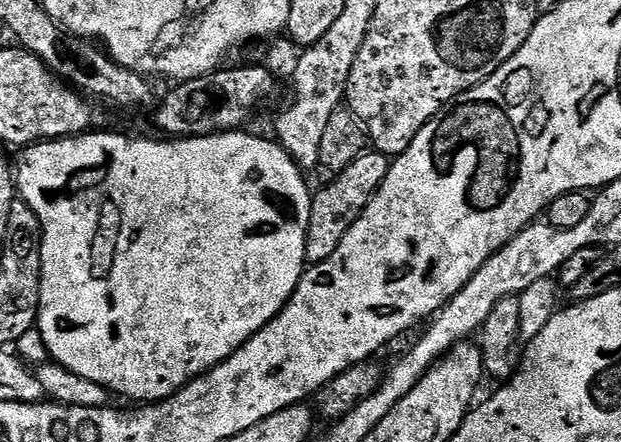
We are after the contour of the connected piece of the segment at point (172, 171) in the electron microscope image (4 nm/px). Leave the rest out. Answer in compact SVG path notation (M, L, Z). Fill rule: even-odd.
M227 130L227 131L226 131L226 133L224 133L224 134L203 134L203 135L201 135L201 136L178 136L178 137L175 137L175 138L174 138L174 139L173 139L173 140L164 140L164 141L168 141L168 142L153 142L153 140L152 140L152 139L150 139L150 138L138 138L138 139L136 139L136 140L135 140L135 142L133 142L133 140L132 140L132 139L130 139L130 138L125 138L125 136L124 136L124 135L122 135L122 134L98 134L98 133L99 133L99 132L87 132L87 133L84 133L84 134L80 134L80 135L78 135L78 137L76 137L76 138L60 138L60 139L58 139L58 141L57 141L57 142L36 142L36 143L34 143L34 145L32 145L32 146L27 146L27 147L25 147L25 149L23 149L23 150L22 150L22 151L21 151L21 154L22 154L22 159L20 159L20 160L19 160L19 162L16 162L16 190L17 190L17 193L18 193L18 194L19 194L19 195L20 195L20 198L21 198L21 201L23 201L23 202L27 202L27 204L28 204L28 205L29 205L29 206L30 206L30 207L31 207L31 208L32 208L32 212L36 212L36 216L37 216L37 217L38 217L38 219L39 219L39 220L40 220L40 224L41 224L41 225L42 225L42 295L41 295L41 296L40 296L40 304L39 304L39 305L38 305L38 320L37 320L37 323L36 323L36 328L37 328L37 329L38 329L38 331L39 331L39 332L41 332L41 333L42 333L42 335L43 335L43 336L44 336L44 344L48 344L48 352L49 352L49 353L50 353L50 356L51 356L51 359L53 359L53 361L55 361L55 362L57 362L57 363L58 363L58 365L60 365L60 366L63 366L63 367L64 367L64 369L65 369L65 370L71 370L71 371L72 371L72 372L76 372L76 376L84 376L84 380L92 380L92 384L100 384L100 385L101 385L101 386L102 386L102 387L104 387L104 388L105 388L105 390L109 390L109 391L110 391L110 393L111 393L111 395L114 395L114 396L117 396L117 397L118 397L118 394L119 394L119 396L120 396L120 397L122 397L122 398L131 398L131 400L132 400L132 401L134 401L134 402L131 402L131 403L134 403L134 404L149 404L149 403L152 403L152 402L160 402L160 401L162 401L162 399L164 399L164 398L171 398L171 397L172 397L172 395L174 395L174 394L175 394L175 393L176 393L176 391L178 391L178 390L179 390L179 389L180 389L180 388L181 388L181 386L186 386L186 385L187 385L187 384L188 384L188 383L190 383L190 382L191 382L191 381L192 381L192 379L194 379L194 378L198 378L198 377L199 377L199 376L201 376L201 374L205 374L205 373L206 373L206 371L207 371L207 370L210 370L210 369L212 369L212 368L213 368L213 367L214 367L214 366L219 366L219 365L220 365L220 364L221 364L221 363L222 363L222 361L223 361L223 360L224 360L224 359L225 359L225 358L227 358L227 357L228 357L228 356L232 356L232 352L236 352L236 351L237 351L237 350L239 350L239 348L241 348L241 347L242 347L242 346L243 346L243 345L244 345L244 343L245 343L245 342L247 342L247 341L248 341L248 339L249 339L249 338L251 338L251 336L252 336L252 335L253 335L253 334L255 334L255 333L256 333L256 332L260 332L260 328L264 328L264 327L265 327L265 326L267 326L267 324L269 324L269 322L270 322L270 321L272 321L272 320L273 320L273 319L274 319L274 317L275 317L275 316L276 316L276 315L278 315L278 314L279 314L279 312L281 312L281 311L282 311L282 310L283 310L283 308L284 308L284 307L286 307L286 301L288 301L288 299L290 299L290 298L291 298L291 296L293 296L293 295L294 295L294 290L295 290L295 289L296 289L296 288L297 288L297 286L298 286L298 281L300 281L300 279L302 279L302 276L303 276L303 273L304 273L304 271L305 271L305 270L306 270L306 269L307 269L307 266L308 266L308 263L307 263L307 261L306 261L306 229L307 229L307 228L308 228L308 220L309 220L309 219L310 219L310 200L311 200L311 197L312 197L312 190L309 190L309 188L308 188L308 187L306 187L306 182L305 182L305 180L304 180L304 179L302 179L302 177L304 177L304 171L303 171L303 169L302 169L302 167L300 167L300 166L298 166L298 165L297 165L297 164L296 164L296 163L295 163L295 162L294 162L294 161L293 161L293 160L292 160L292 156L288 156L288 152L287 152L287 151L286 151L286 150L285 150L285 149L284 149L284 148L283 148L283 146L279 146L279 145L278 145L278 143L277 143L277 141L274 141L274 140L271 140L271 139L270 139L270 142L269 142L269 140L268 140L268 139L266 139L266 138L257 138L257 136L256 136L256 135L254 135L254 134L246 134L246 133L247 133L247 132L243 132L243 131L242 131L242 130Z

